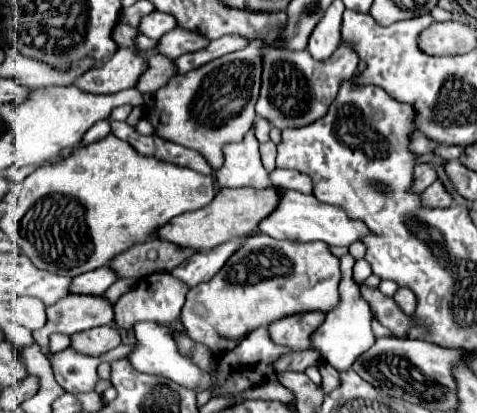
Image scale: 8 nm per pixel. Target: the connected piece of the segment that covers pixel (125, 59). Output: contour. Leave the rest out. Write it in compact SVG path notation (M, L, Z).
M118 48L116 54L100 68L90 68L74 80L84 92L114 94L126 88L134 88L140 76L146 72L148 62L140 56L138 48Z

